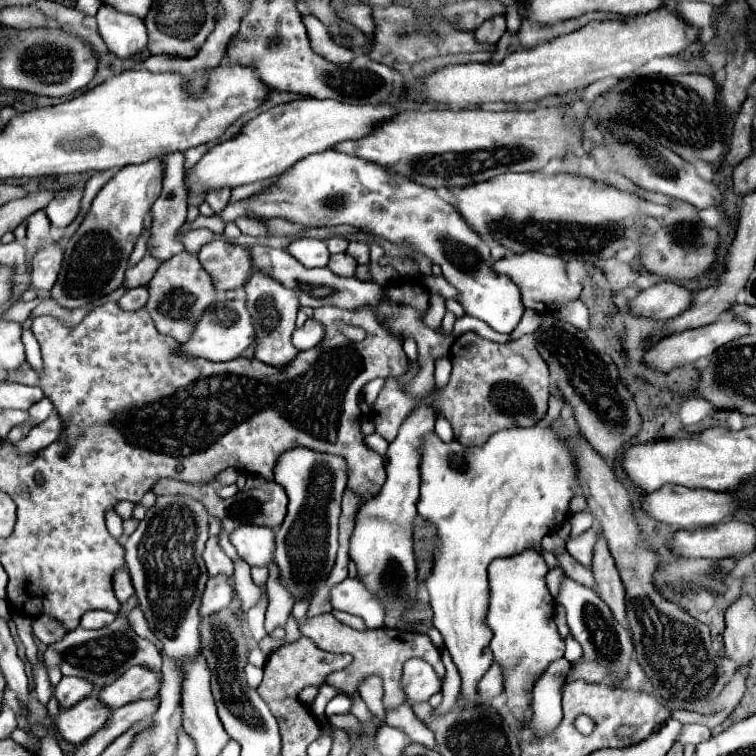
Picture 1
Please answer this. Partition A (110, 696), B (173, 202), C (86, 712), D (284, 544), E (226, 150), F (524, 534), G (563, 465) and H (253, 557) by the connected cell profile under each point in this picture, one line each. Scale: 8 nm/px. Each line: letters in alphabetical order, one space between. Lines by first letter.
A
B
C
D
E
F G
H

